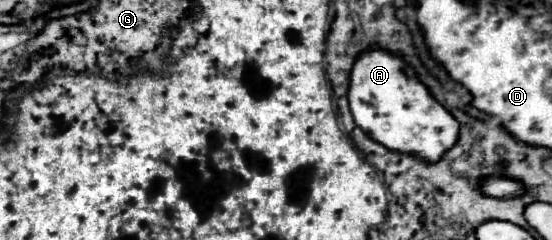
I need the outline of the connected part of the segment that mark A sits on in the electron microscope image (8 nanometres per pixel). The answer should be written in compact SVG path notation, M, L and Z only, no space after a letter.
M373 48L361 54L351 72L349 104L355 124L385 148L401 154L413 154L429 164L441 160L459 138L459 122L429 94L407 66L405 58Z

